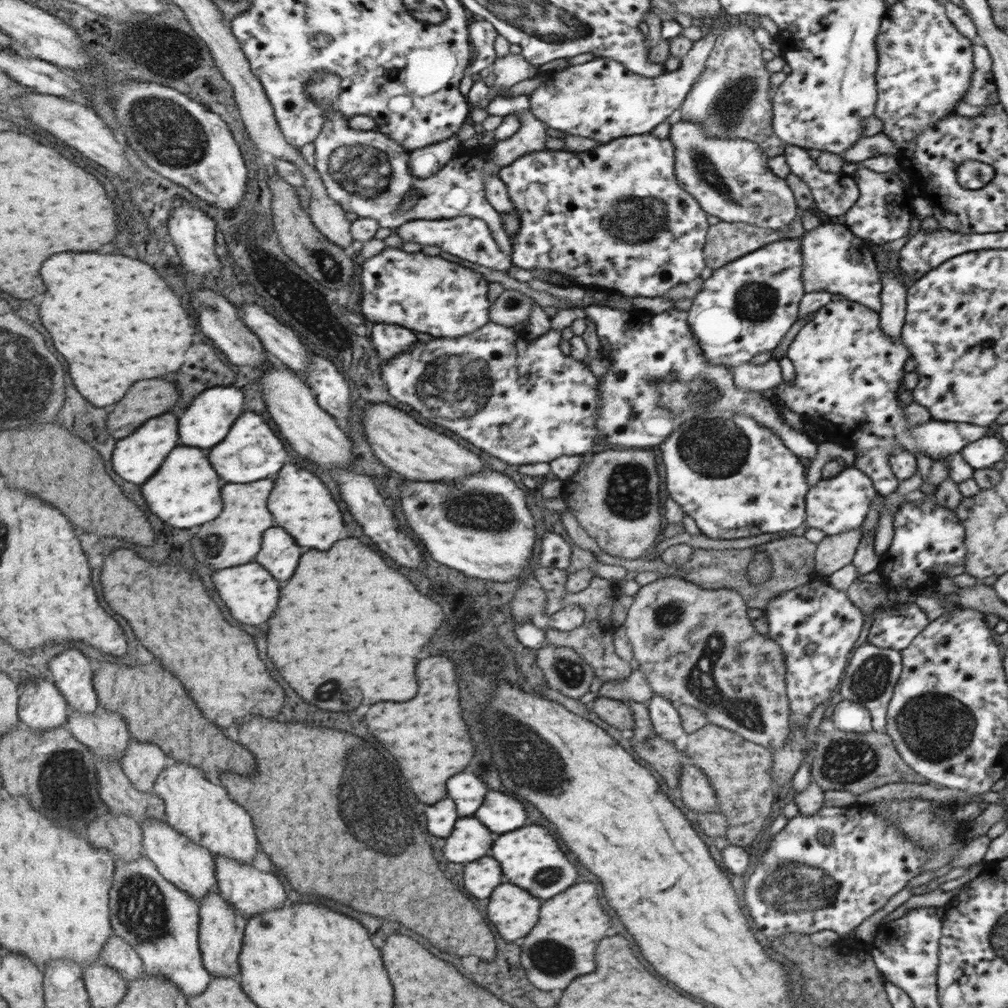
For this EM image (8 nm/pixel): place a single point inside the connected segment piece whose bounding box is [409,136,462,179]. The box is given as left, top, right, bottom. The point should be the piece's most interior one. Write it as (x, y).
(426, 161)

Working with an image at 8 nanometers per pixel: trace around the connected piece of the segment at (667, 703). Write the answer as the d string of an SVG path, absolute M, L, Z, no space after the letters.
M655 694L647 702L647 707L655 734L658 737L675 742L676 739L684 735L681 715L673 701Z

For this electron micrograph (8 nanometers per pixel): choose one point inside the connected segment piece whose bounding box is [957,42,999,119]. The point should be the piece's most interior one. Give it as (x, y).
(983, 93)

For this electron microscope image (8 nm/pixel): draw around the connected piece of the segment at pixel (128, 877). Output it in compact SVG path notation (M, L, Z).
M144 854L136 861L117 860L117 874L112 887L115 932L136 944L134 947L144 959L146 972L168 977L186 990L188 998L205 994L214 982L214 975L206 967L202 954L201 906L194 895L168 880L148 855Z

